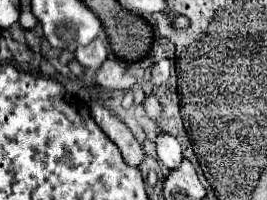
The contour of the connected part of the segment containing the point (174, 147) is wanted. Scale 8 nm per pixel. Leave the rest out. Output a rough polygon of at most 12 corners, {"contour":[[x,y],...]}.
{"contour":[[174,136],[156,140],[158,160],[170,170],[180,168],[184,156]]}

